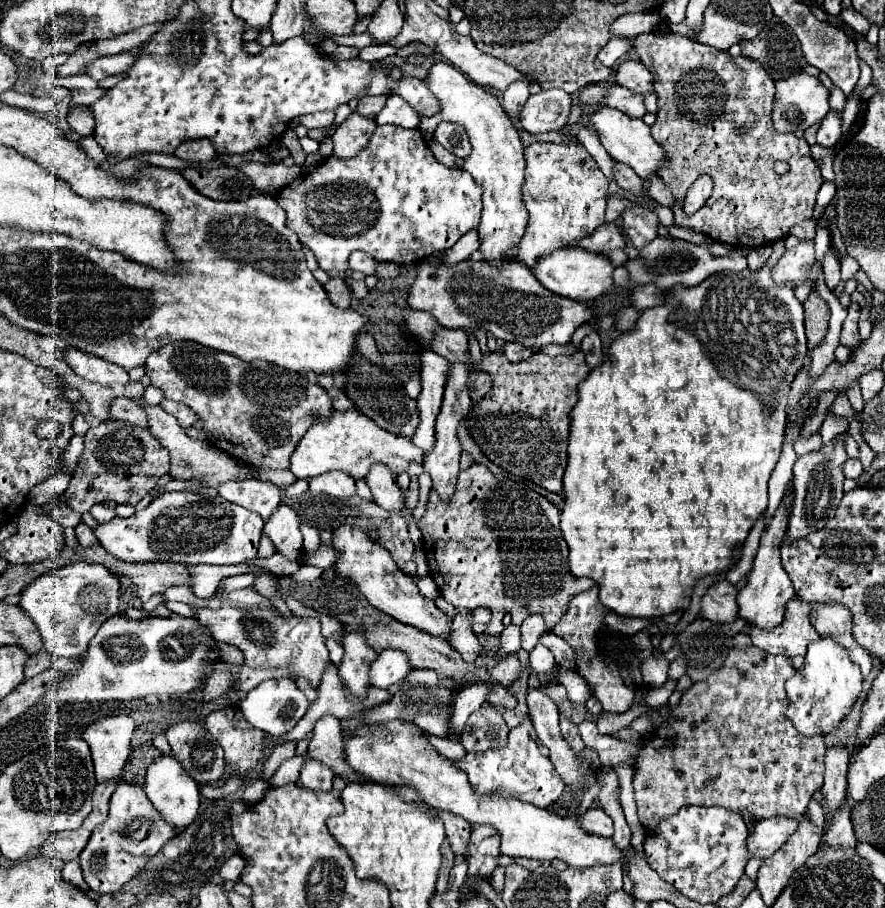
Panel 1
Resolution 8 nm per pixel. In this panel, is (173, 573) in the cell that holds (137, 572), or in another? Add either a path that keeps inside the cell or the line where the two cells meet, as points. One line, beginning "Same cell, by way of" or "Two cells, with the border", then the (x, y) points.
Same cell, by way of (155, 573)

